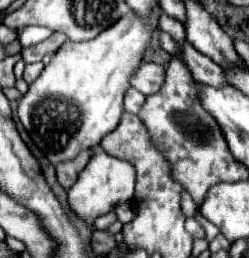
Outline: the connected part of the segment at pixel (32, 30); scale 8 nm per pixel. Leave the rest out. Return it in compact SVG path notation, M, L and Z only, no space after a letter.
M25 27L23 31L19 31L19 41L21 41L21 47L31 47L31 45L37 45L41 41L45 41L53 31L47 29L47 27Z

